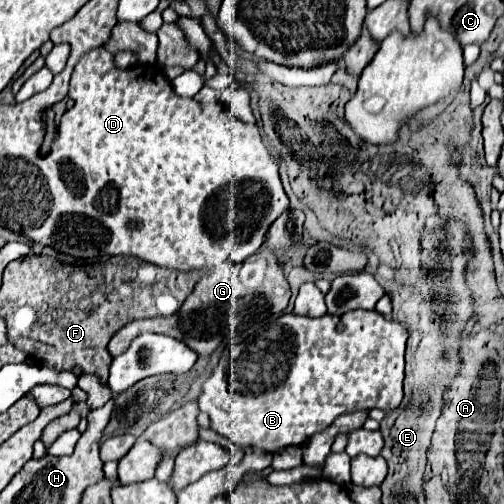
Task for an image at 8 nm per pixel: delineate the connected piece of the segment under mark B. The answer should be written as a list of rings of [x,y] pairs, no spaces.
[[[353,310],[343,316],[325,314],[319,318],[283,314],[247,342],[227,346],[211,376],[203,382],[199,408],[209,414],[209,428],[229,438],[237,448],[277,452],[287,446],[301,446],[313,434],[331,426],[341,414],[373,408],[395,410],[403,400],[405,342],[407,328],[395,320],[385,320],[375,310]]]

